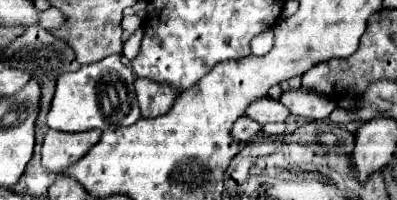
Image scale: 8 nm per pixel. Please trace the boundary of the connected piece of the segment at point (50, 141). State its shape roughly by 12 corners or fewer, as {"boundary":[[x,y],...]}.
{"boundary":[[102,131],[60,133],[42,143],[42,165],[60,175],[98,143]]}

